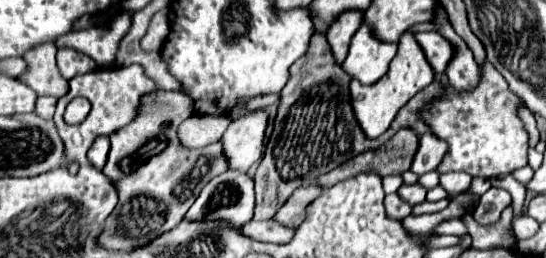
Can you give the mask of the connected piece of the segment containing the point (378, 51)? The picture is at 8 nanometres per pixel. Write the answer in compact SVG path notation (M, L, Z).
M362 23L350 41L350 51L342 69L362 85L376 83L396 55L396 43L386 43L374 37L370 25Z

